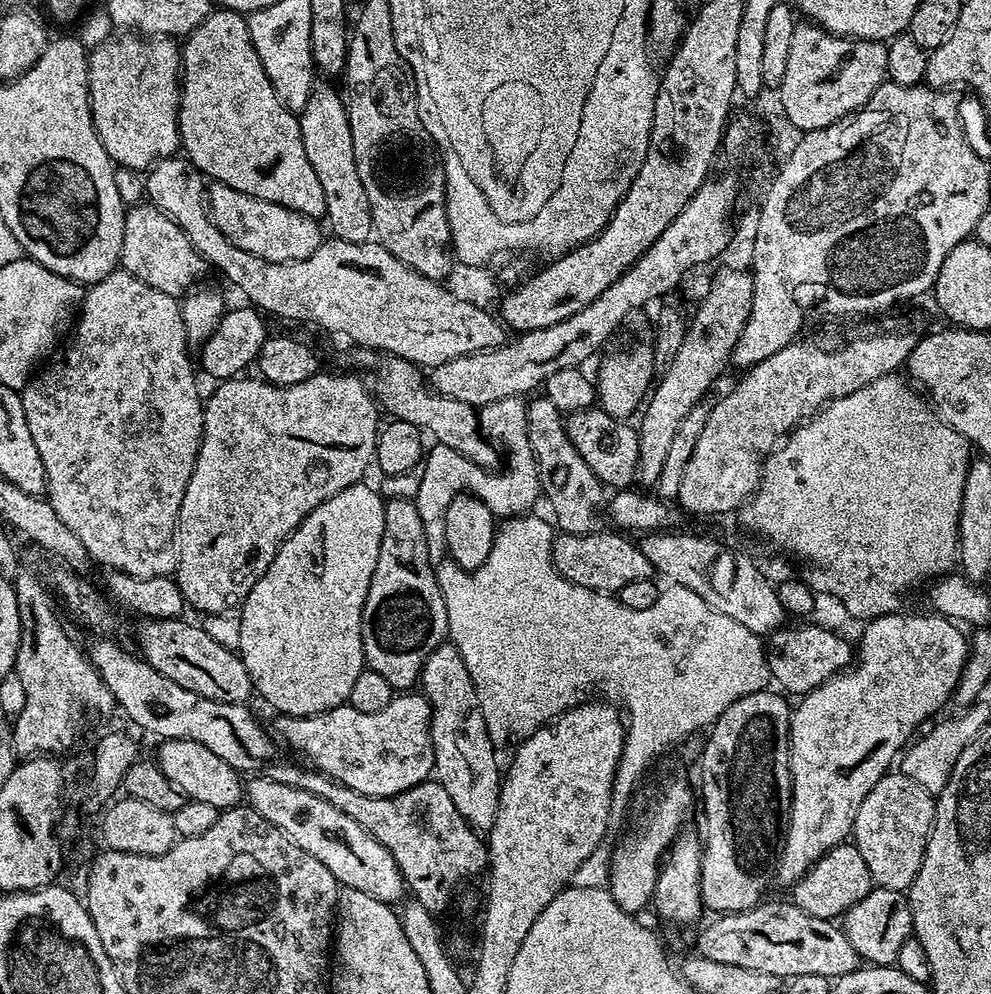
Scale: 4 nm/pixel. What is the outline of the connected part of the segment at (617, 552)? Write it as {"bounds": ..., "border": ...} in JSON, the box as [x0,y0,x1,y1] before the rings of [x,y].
{"bounds":[552,530,654,594],"border":[[[616,530],[597,531],[586,536],[570,536],[560,534],[552,544],[552,562],[557,573],[578,586],[589,587],[590,590],[619,594],[626,582],[642,582],[653,579],[654,569],[650,558],[642,554],[635,543],[627,540],[627,535]]]}

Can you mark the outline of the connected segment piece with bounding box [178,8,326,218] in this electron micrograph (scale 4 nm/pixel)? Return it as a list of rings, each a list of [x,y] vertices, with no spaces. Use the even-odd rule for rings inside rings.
[[[228,8],[209,11],[207,18],[195,30],[187,33],[185,44],[182,44],[182,87],[180,90],[180,115],[178,117],[178,140],[182,145],[183,155],[192,161],[192,165],[200,169],[205,177],[230,186],[234,190],[242,190],[254,198],[262,198],[266,202],[274,202],[286,206],[303,216],[320,218],[326,210],[326,194],[322,194],[322,182],[318,182],[318,174],[314,174],[314,166],[310,166],[310,158],[306,158],[306,146],[302,146],[302,130],[297,113],[291,112],[278,98],[270,78],[266,78],[266,70],[250,42],[248,21],[241,13],[232,12]]]

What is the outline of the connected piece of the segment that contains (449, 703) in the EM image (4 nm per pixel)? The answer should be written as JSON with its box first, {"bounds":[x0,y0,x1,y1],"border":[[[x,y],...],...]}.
{"bounds":[418,642,502,834],"border":[[[451,642],[439,644],[426,658],[418,681],[422,695],[432,706],[432,762],[434,776],[450,794],[450,802],[471,828],[487,834],[492,831],[498,802],[502,768],[496,765],[496,752],[479,709],[474,682],[467,664]]]}

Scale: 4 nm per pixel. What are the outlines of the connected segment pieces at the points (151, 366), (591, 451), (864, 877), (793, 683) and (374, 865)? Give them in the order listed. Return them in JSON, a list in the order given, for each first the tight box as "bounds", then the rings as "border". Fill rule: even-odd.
[{"bounds":[20,270,205,578],"border":[[[123,270],[110,273],[85,291],[84,303],[78,309],[78,319],[70,335],[63,341],[59,351],[29,379],[20,392],[22,410],[26,414],[26,426],[30,426],[30,434],[34,434],[34,446],[38,446],[38,454],[46,470],[48,503],[52,504],[59,518],[62,518],[66,526],[81,539],[82,545],[97,565],[105,564],[108,570],[125,572],[128,576],[138,578],[172,576],[176,571],[180,507],[186,494],[186,486],[194,474],[200,443],[204,437],[205,401],[202,396],[200,400],[200,388],[196,385],[197,369],[194,367],[193,357],[192,360],[188,357],[190,345],[180,305],[181,301],[177,297],[162,294],[162,290],[154,290],[154,286],[142,282],[134,274]]]},{"bounds":[565,406,639,490],"border":[[[593,406],[571,413],[565,419],[571,444],[600,482],[612,490],[629,489],[637,479],[639,431],[627,421],[614,417],[604,409]],[[612,487],[612,488],[611,488]]]},{"bounds":[791,842,872,921],"border":[[[845,842],[825,852],[801,880],[791,885],[791,903],[814,918],[835,921],[843,917],[855,904],[862,904],[866,894],[872,891],[872,875],[866,866],[866,858],[857,850],[855,843]]]},{"bounds":[766,622,854,698],"border":[[[812,622],[801,623],[804,624],[801,628],[782,627],[766,640],[768,671],[771,679],[777,680],[781,684],[779,687],[785,693],[793,692],[796,698],[807,696],[812,689],[831,679],[837,672],[845,671],[854,660],[853,645],[851,648],[838,633],[831,632],[820,624],[808,623]]]},{"bounds":[244,776,405,906],"border":[[[267,776],[254,778],[249,784],[247,781],[244,794],[249,807],[274,827],[283,830],[296,846],[322,862],[339,885],[370,893],[389,906],[405,897],[405,880],[393,855],[332,803],[300,787],[274,782]]]}]

